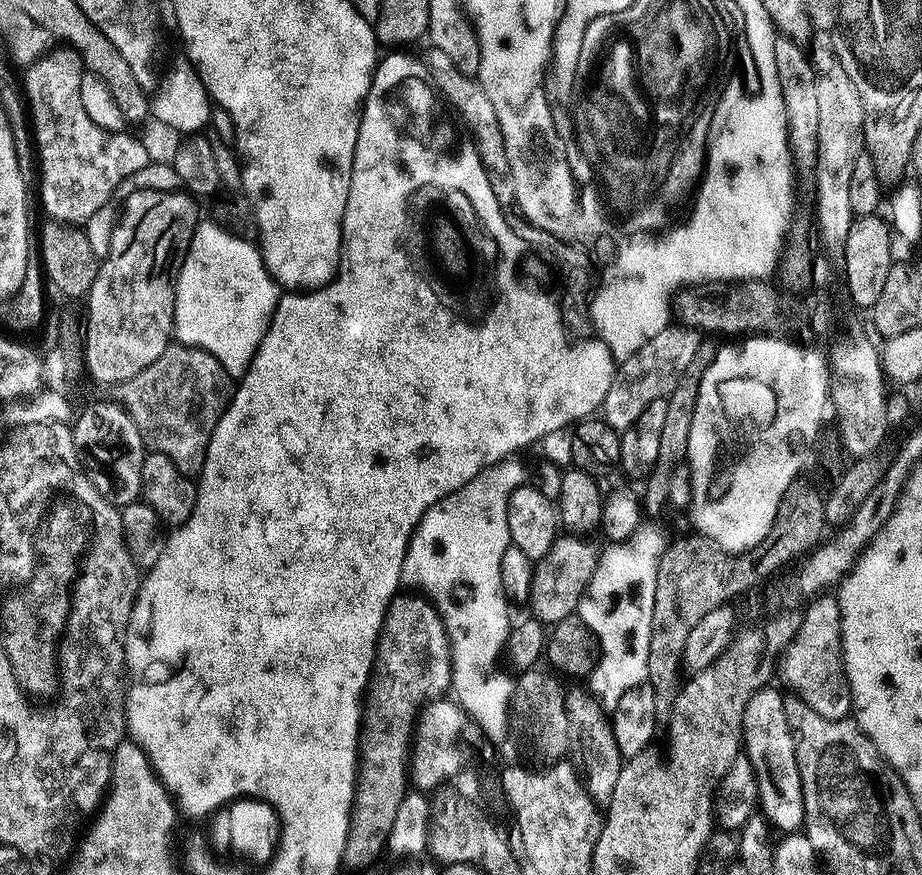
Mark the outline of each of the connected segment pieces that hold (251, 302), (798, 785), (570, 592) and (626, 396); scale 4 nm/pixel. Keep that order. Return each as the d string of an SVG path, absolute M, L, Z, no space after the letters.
M215 222L197 223L176 279L175 339L209 352L229 376L239 378L248 371L281 295L281 285L268 273L264 257L253 241L251 244L248 238Z
M772 687L757 692L744 712L742 748L756 769L757 784L760 787L758 804L760 808L764 807L763 815L773 829L781 828L781 833L792 834L804 822L802 778L798 774L790 722L786 722L785 693L779 687Z
M576 534L561 535L553 544L552 551L535 565L530 597L531 615L545 625L556 624L571 612L573 615L585 599L598 559L598 548L588 540L591 539Z
M669 326L663 328L646 346L642 346L630 358L626 358L618 368L618 375L606 394L602 405L602 418L608 427L617 434L622 434L650 406L650 402L670 396L678 386L680 377L700 349L702 336L692 326Z

